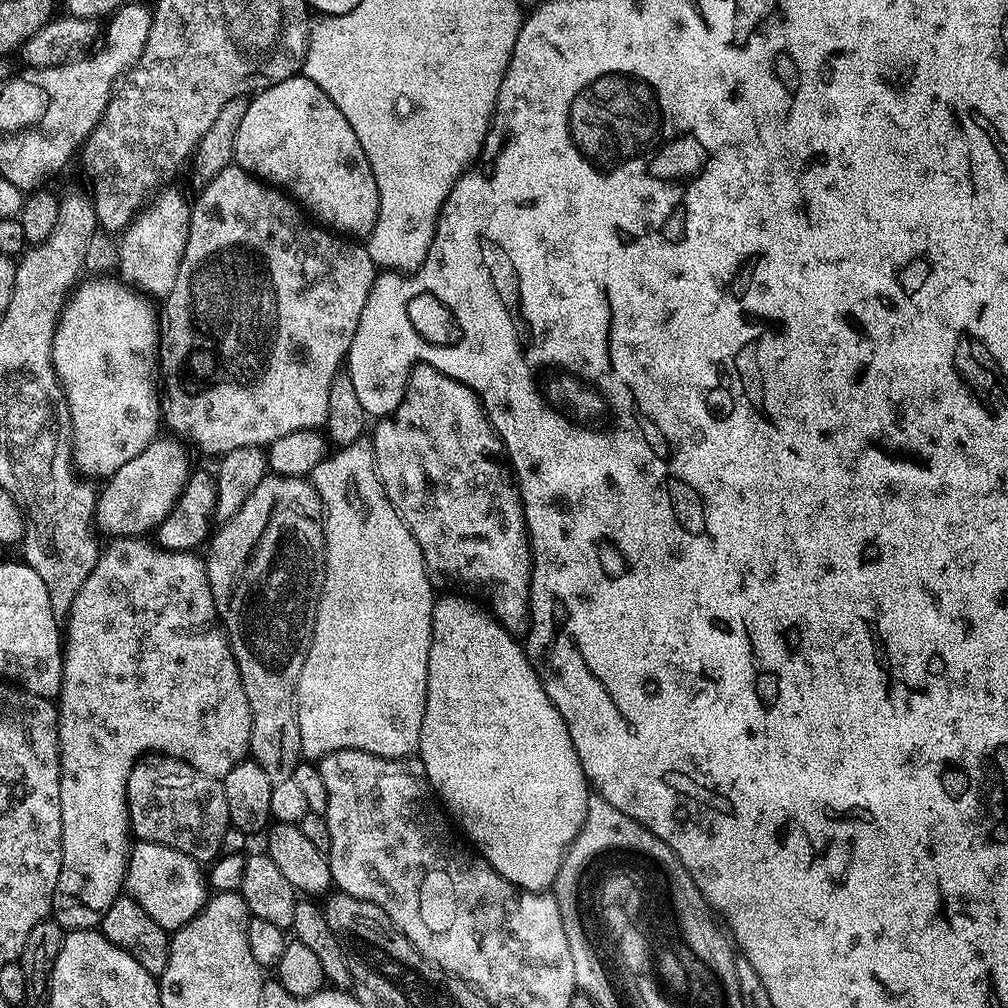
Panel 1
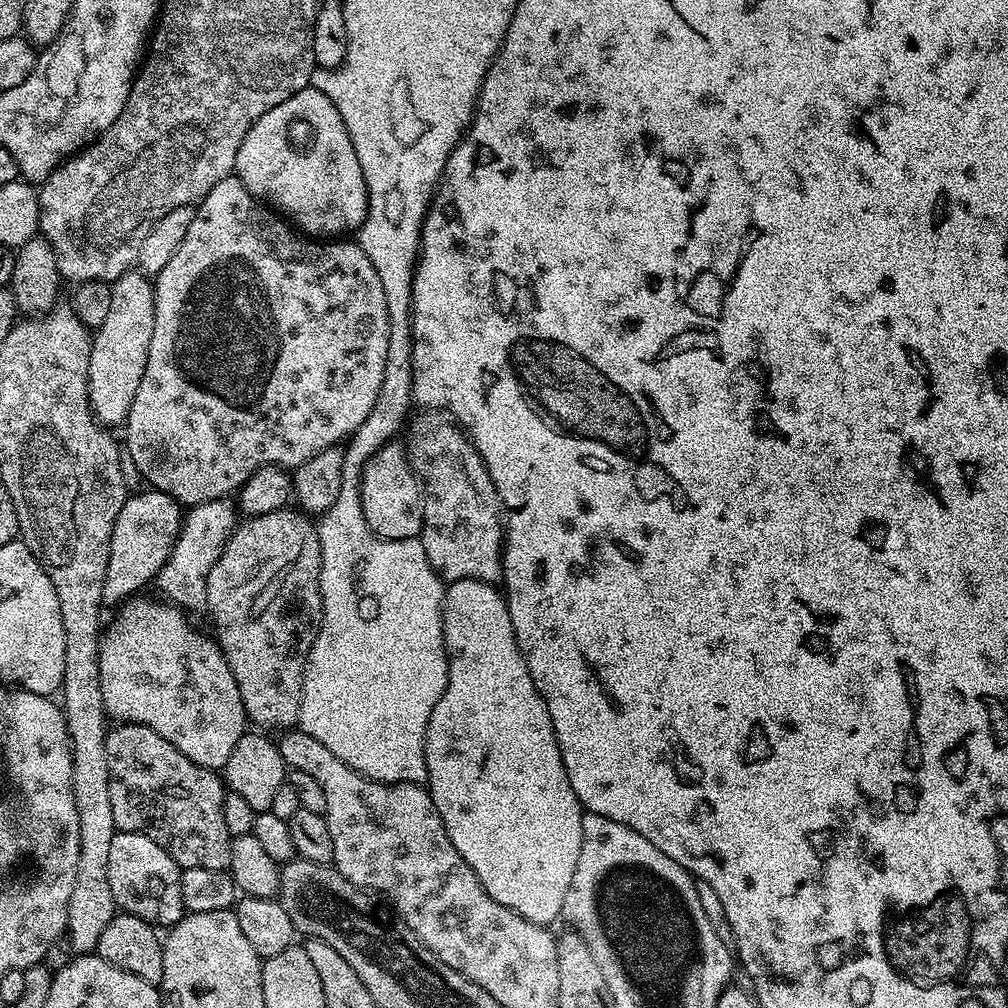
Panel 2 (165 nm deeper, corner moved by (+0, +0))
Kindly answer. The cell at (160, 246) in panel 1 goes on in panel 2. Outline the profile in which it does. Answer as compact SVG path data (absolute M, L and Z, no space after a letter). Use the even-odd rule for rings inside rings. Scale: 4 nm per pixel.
M129 270L111 281L112 297L110 310L106 313L106 322L95 329L90 350L90 366L88 367L88 401L92 414L101 425L123 425L130 414L130 406L134 406L134 394L138 394L138 385L142 382L142 374L146 374L146 358L150 354L150 338L154 334L154 302L156 293L149 277L139 270Z

